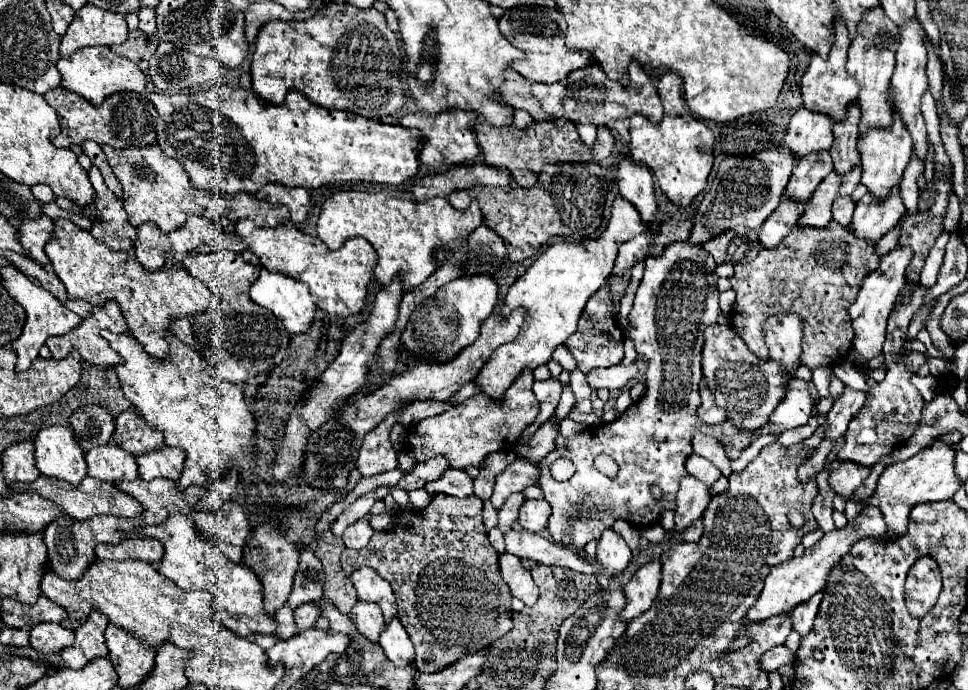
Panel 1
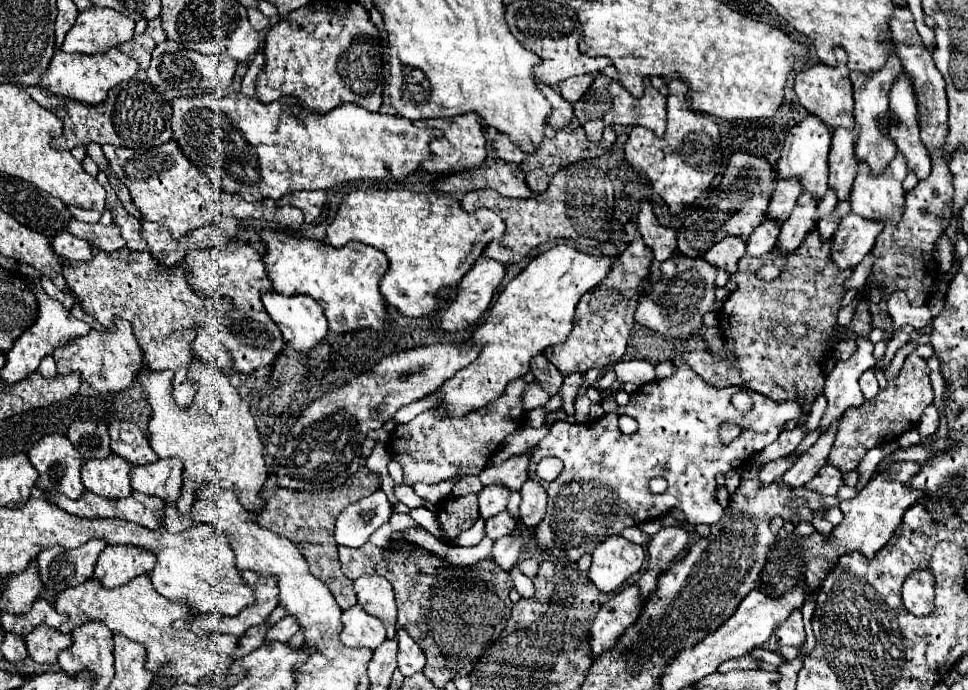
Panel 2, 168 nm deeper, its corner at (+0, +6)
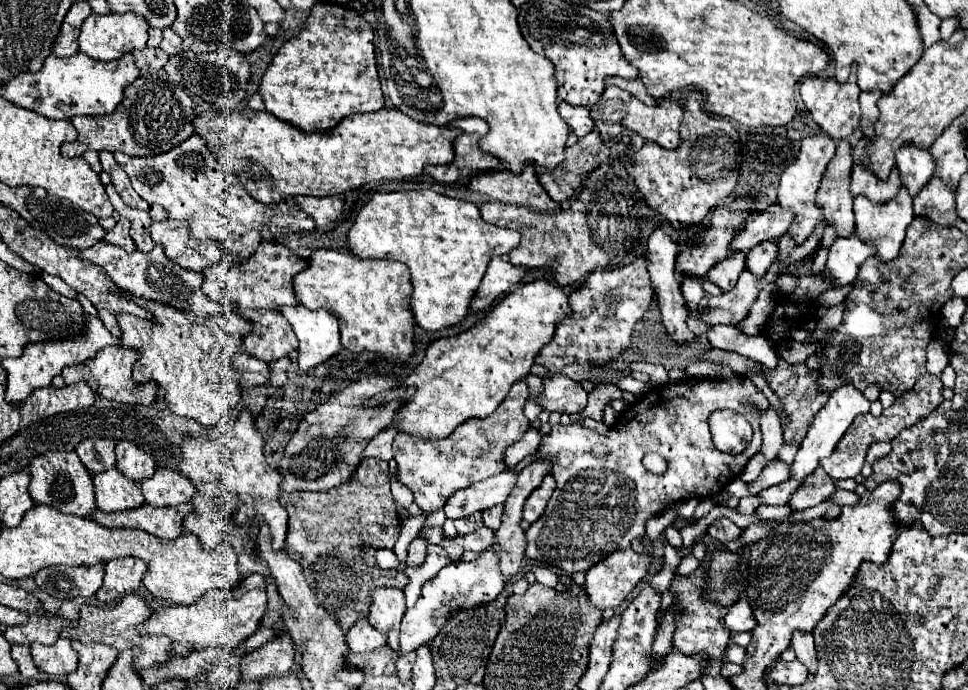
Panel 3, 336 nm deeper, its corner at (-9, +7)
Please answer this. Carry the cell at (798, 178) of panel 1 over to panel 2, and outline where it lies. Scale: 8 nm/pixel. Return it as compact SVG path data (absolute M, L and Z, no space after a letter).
M785 178L785 180L777 180L775 192L771 196L771 204L767 208L767 216L773 220L783 222L785 218L789 218L789 214L793 212L793 206L797 202L797 198L801 196L801 182L797 182L797 178Z

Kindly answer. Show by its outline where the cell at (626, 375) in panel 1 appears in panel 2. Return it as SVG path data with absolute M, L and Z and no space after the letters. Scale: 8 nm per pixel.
M581 372L581 374L569 374L569 376L563 380L563 386L561 386L559 394L561 394L561 398L563 398L563 410L565 410L567 414L573 414L573 400L575 400L575 396L577 396L577 392L579 392L583 380L585 380L585 378L583 378L583 372Z

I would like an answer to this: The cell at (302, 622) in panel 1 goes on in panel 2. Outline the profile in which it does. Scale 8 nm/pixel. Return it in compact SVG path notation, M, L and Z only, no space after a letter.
M285 616L281 622L277 622L269 634L267 634L267 640L281 640L281 642L287 642L291 640L291 636L295 636L299 632L299 620L295 616Z

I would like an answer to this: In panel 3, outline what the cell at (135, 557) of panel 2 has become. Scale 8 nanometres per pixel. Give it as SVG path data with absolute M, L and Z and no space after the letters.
M124 557L114 559L104 565L104 585L94 595L100 603L112 603L120 595L134 593L142 587L142 577L146 573L146 563L142 559Z

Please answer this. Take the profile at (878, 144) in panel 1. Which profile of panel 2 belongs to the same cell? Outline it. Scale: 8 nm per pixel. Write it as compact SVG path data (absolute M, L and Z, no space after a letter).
M901 152L895 154L893 162L881 174L873 174L869 170L869 166L865 166L865 162L859 162L859 172L857 172L857 178L855 178L853 190L851 190L851 210L865 218L897 222L903 212L903 204L905 204L905 190L903 190L901 182L905 180L907 172L909 170L905 166L905 158L901 158Z

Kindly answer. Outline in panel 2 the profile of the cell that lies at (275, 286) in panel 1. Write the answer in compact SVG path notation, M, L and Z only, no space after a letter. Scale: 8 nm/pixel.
M269 290L261 294L261 300L271 320L281 328L283 338L295 350L307 352L325 338L327 320L313 298L305 294L285 296Z

